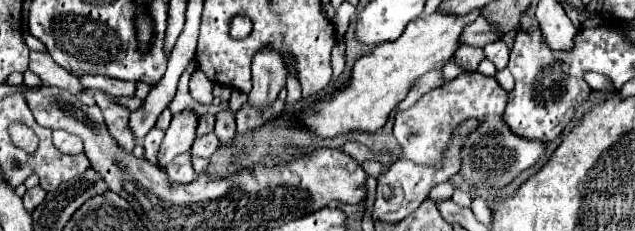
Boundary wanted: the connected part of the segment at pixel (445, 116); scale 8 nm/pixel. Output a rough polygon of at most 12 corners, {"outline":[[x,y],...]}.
{"outline":[[463,72],[397,112],[407,160],[441,160],[467,118],[499,122],[507,92]]}

